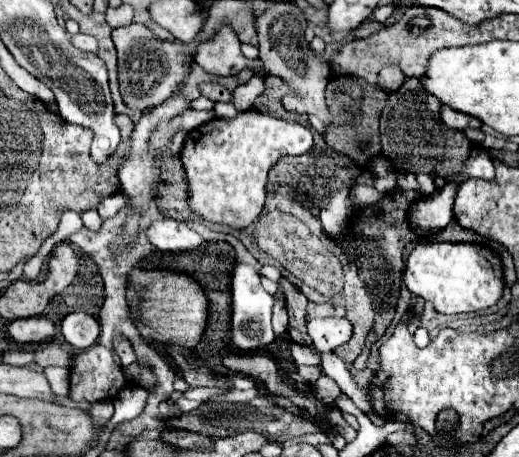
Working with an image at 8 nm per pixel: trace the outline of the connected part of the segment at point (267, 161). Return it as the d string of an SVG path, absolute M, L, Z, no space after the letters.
M254 109L240 111L232 119L218 119L190 131L180 153L186 181L190 209L212 223L230 229L248 227L262 211L270 167L284 155L302 155L312 147L312 133L284 119Z

